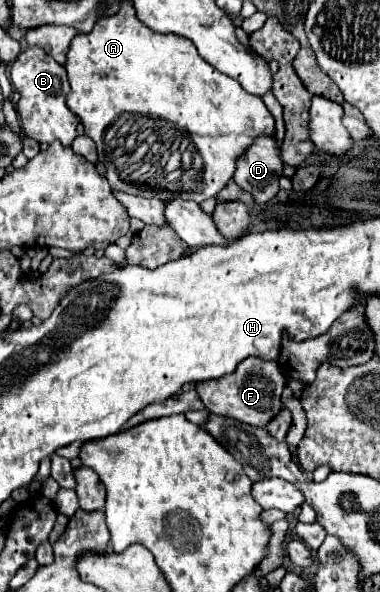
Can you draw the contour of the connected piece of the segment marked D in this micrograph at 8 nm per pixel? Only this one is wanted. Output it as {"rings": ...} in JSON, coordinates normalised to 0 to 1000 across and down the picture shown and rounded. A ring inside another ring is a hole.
{"rings":[[[679,228],[668,242],[621,272],[616,306],[674,333],[674,343],[711,340],[732,323],[732,306],[747,296],[747,272],[732,248],[732,231]]]}

